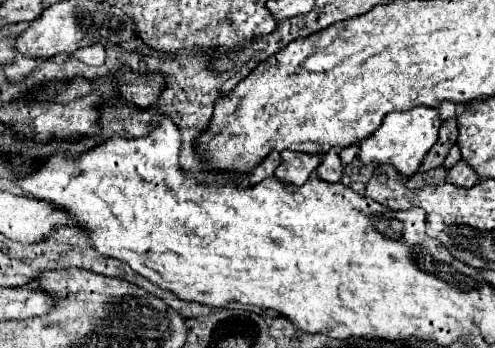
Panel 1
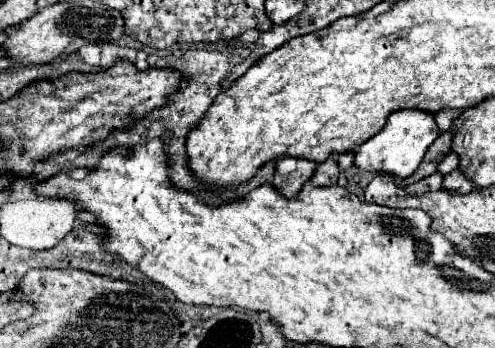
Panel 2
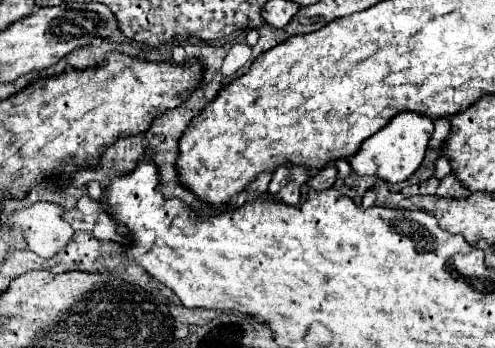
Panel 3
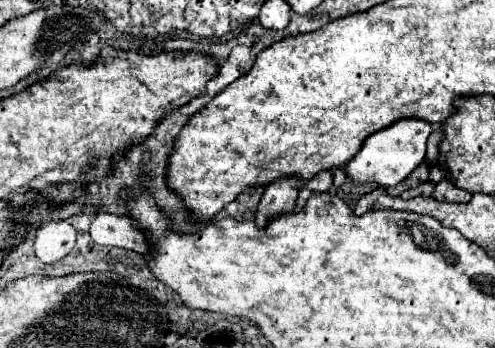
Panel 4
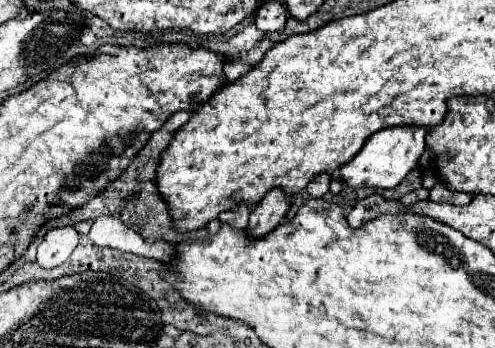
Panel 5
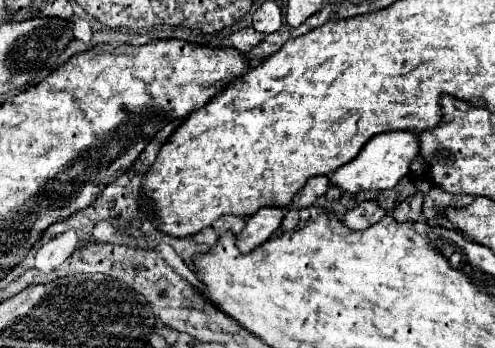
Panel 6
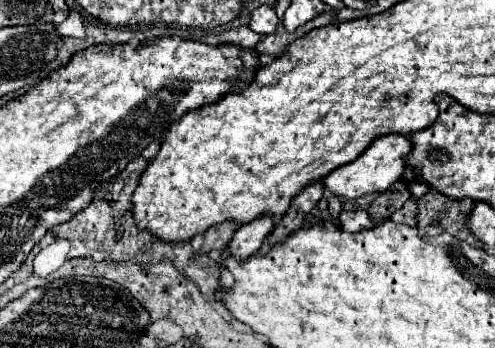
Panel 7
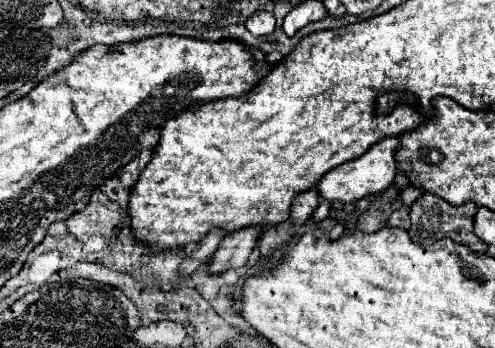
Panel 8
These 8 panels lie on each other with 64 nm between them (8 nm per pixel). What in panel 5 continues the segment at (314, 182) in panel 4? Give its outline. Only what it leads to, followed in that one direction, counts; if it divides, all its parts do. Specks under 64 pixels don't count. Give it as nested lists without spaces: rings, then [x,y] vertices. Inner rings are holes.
[[[320,174],[320,176],[314,176],[314,180],[306,186],[310,198],[322,198],[330,188],[330,174]]]

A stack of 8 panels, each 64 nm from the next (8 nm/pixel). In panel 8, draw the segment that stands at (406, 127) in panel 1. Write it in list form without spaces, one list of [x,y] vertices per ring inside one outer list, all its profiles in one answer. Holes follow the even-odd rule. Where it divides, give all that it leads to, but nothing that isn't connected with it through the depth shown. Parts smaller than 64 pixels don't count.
[[[384,138],[380,142],[376,142],[368,152],[364,152],[364,156],[352,160],[352,162],[346,162],[342,166],[336,166],[332,168],[318,184],[318,192],[320,196],[324,196],[326,200],[330,202],[354,202],[354,200],[360,200],[368,194],[378,194],[378,192],[384,192],[396,178],[396,150],[400,148],[400,138]]]

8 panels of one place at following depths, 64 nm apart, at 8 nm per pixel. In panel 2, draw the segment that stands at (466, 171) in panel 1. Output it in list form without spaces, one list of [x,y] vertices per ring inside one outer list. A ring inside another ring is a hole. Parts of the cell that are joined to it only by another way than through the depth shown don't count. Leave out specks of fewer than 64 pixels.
[[[458,168],[452,170],[450,174],[444,176],[444,186],[446,190],[452,190],[452,192],[460,192],[460,194],[468,194],[472,192],[476,186],[468,180],[468,176],[464,176],[464,172],[460,172]]]

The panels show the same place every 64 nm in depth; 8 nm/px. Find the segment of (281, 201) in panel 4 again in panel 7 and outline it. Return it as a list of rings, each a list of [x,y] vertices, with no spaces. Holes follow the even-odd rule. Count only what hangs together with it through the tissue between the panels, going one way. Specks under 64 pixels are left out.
[[[262,214],[256,220],[242,224],[232,240],[228,242],[228,250],[238,258],[244,260],[258,252],[266,240],[266,236],[274,230],[274,216],[272,214]]]

